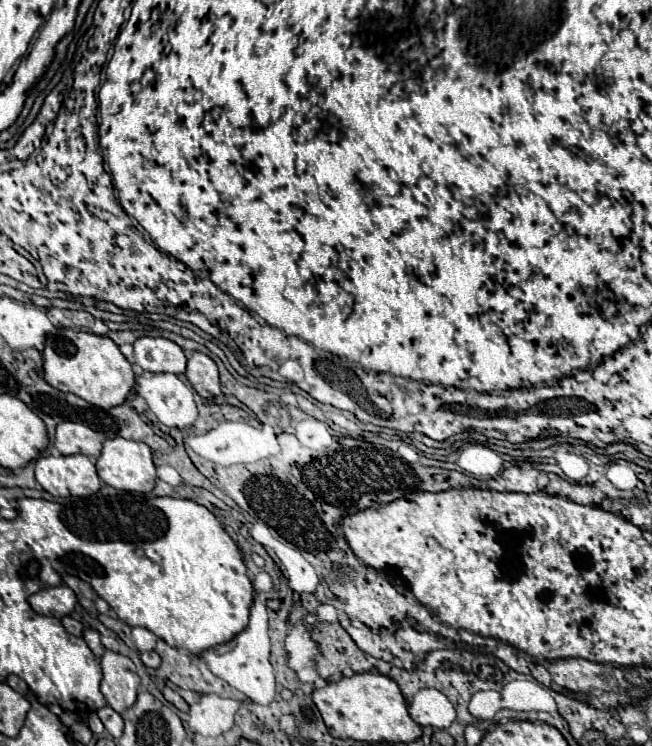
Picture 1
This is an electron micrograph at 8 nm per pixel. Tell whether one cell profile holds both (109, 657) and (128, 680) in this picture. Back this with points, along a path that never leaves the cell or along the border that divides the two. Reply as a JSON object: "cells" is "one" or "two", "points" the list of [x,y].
{"cells":"one","points":[[120,669]]}

